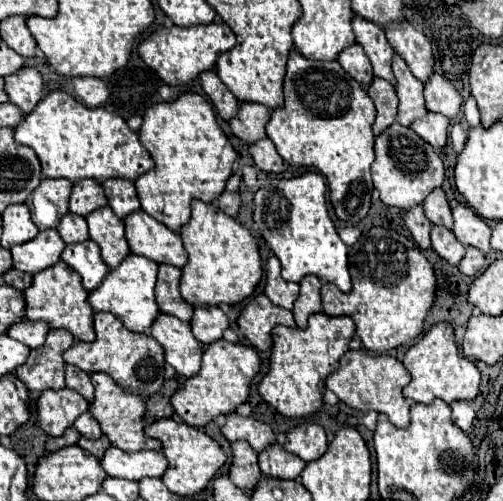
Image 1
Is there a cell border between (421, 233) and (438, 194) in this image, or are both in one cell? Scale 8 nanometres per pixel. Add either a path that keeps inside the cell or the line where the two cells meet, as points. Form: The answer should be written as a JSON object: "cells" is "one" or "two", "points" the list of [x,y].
{"cells":"two","points":[[422,205],[424,207],[424,212],[426,213],[426,216],[432,221],[433,225]]}

